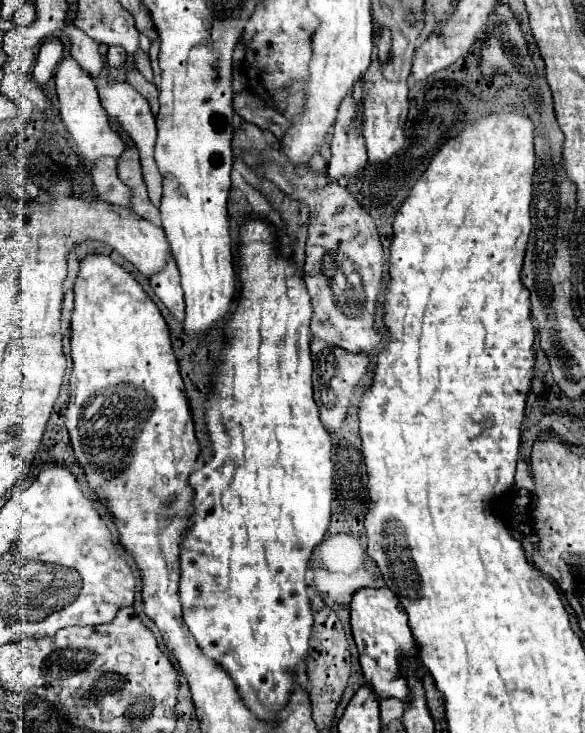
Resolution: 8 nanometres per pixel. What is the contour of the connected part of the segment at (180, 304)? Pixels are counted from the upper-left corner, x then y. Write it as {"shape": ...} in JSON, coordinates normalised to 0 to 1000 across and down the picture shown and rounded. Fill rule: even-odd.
{"shape":[[[287,355],[287,363],[256,379],[256,390],[267,398],[267,404],[280,412],[280,417],[291,423],[291,428],[311,439],[315,437],[315,401],[308,393],[308,374],[297,360],[297,355]]]}

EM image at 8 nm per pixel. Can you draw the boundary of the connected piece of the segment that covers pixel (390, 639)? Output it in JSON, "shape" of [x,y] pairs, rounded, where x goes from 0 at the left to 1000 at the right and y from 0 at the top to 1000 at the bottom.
{"shape":[[[660,799],[656,802],[615,802],[605,808],[602,821],[598,821],[598,851],[602,851],[605,876],[615,892],[615,909],[619,909],[619,917],[629,933],[639,939],[639,944],[650,952],[674,950],[694,958],[701,950],[701,941],[684,914],[687,914],[687,900],[694,895],[711,892],[711,879],[697,857],[697,838],[684,827],[684,819]]]}

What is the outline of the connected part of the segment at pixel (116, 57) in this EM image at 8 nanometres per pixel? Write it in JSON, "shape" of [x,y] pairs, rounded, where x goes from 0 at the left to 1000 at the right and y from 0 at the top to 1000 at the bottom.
{"shape":[[[188,63],[181,82],[185,82],[185,90],[205,90],[215,82],[215,71],[205,63]]]}

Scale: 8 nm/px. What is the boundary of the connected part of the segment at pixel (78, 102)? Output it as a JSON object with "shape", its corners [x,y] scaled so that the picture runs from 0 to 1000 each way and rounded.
{"shape":[[[113,76],[99,95],[96,95],[96,126],[99,126],[99,147],[103,147],[103,161],[120,183],[120,188],[126,191],[126,196],[133,199],[137,210],[157,221],[171,213],[205,213],[212,205],[212,196],[205,191],[205,186],[188,175],[181,153],[171,142],[168,134],[168,123],[164,115],[157,109],[157,104],[144,101],[144,95],[137,95],[137,90],[130,87],[126,79]]]}

